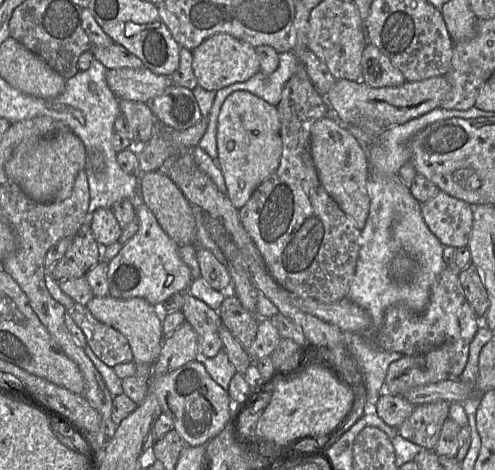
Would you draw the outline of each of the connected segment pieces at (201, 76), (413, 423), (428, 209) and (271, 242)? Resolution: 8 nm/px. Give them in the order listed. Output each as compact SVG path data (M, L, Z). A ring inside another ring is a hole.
M215 34L193 50L192 69L197 84L208 91L218 91L238 82L245 82L260 71L256 50L228 34Z
M439 401L415 406L412 414L397 428L398 434L424 449L433 450L448 418L449 405L447 401Z
M416 174L411 186L408 188L411 195L421 203L422 218L430 232L440 243L455 248L466 247L473 223L472 206L440 191L435 184L421 174Z
M302 64L286 83L276 108L282 141L279 166L271 176L257 186L247 203L239 209L239 217L259 250L269 274L283 289L291 294L309 297L322 303L336 303L347 297L355 274L359 256L358 238L361 231L321 186L311 155L311 129L318 120L329 115L331 108L326 97L316 89Z

